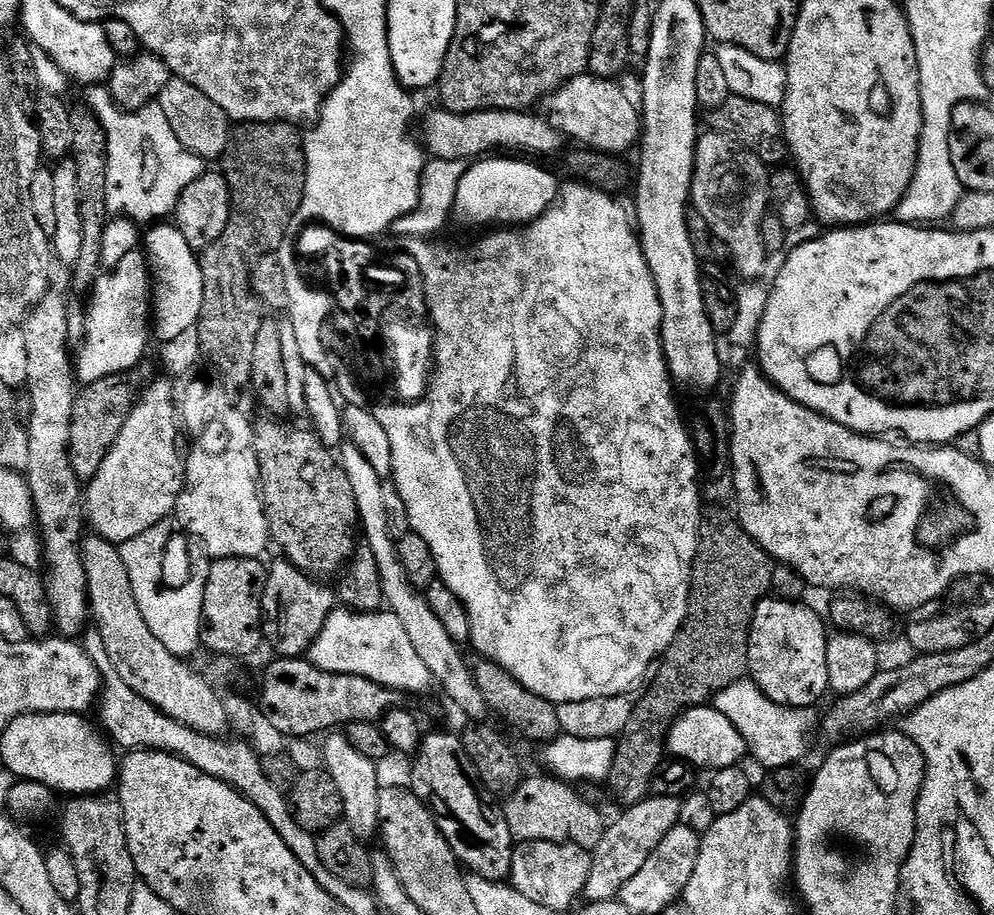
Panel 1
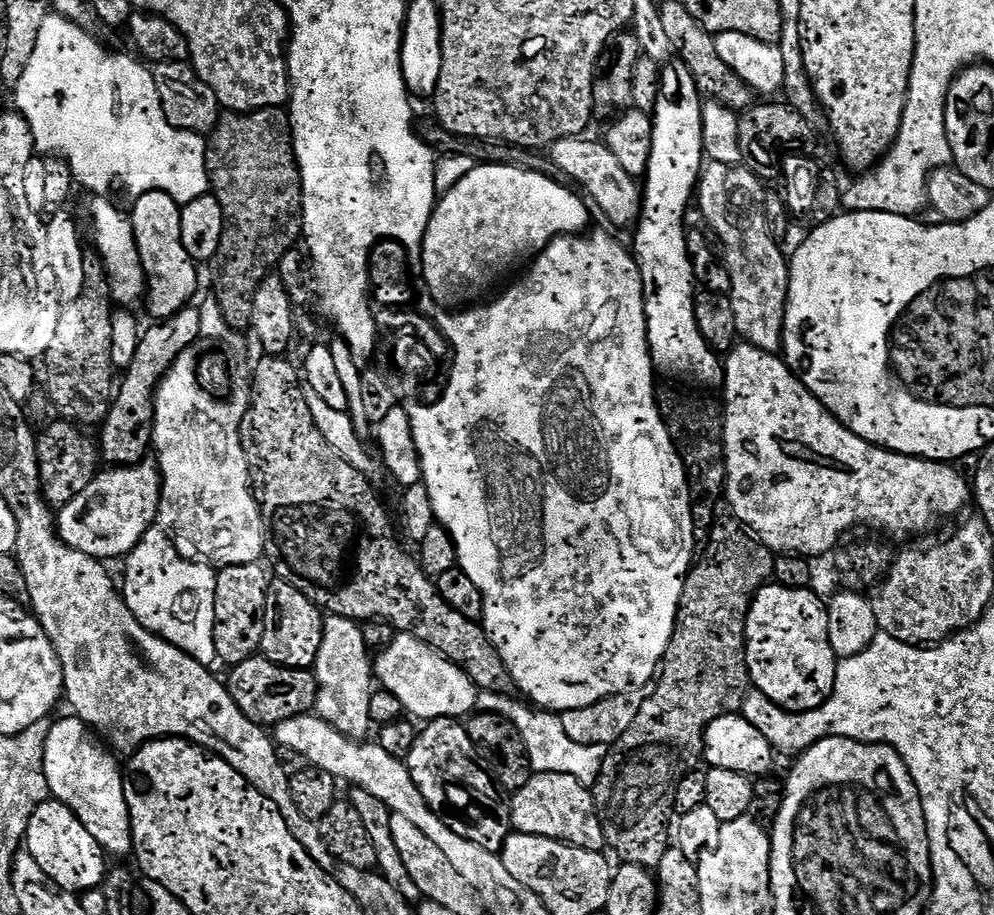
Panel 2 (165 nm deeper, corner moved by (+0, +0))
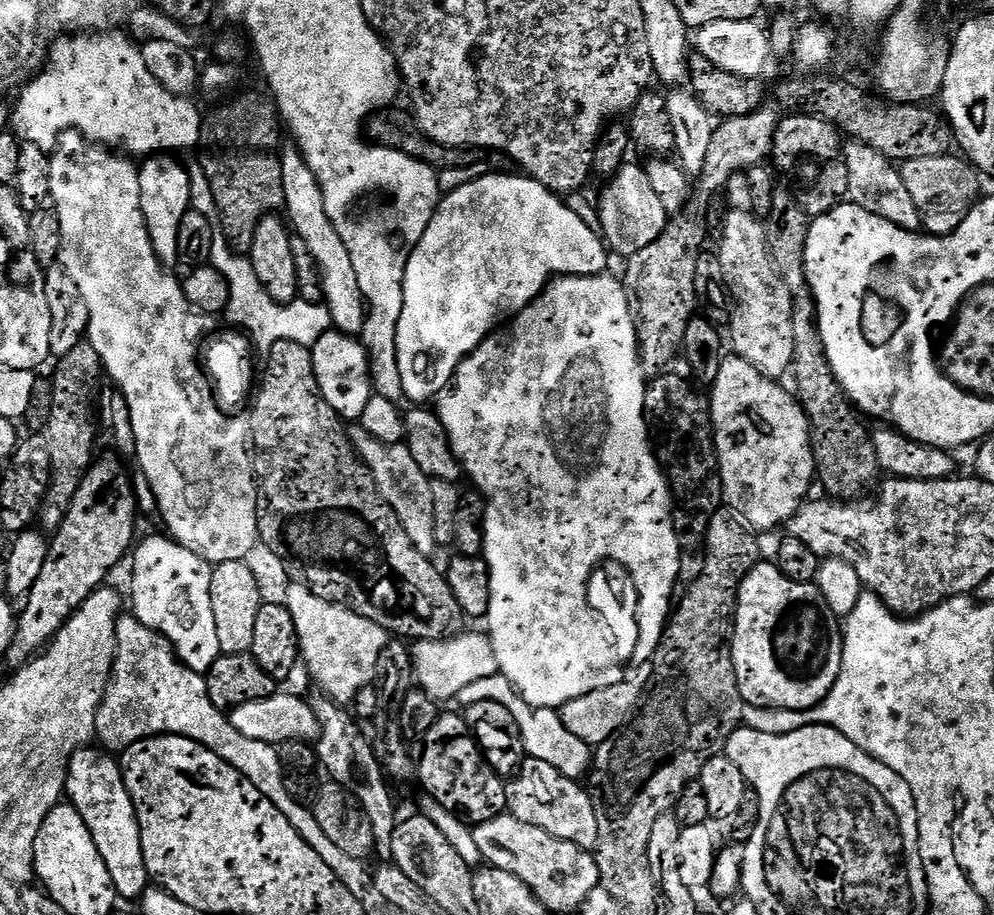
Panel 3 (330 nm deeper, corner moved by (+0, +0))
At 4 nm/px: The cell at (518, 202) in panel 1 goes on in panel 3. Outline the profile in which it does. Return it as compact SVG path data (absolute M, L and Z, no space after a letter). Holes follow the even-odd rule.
M485 174L479 176L477 180L471 180L466 186L447 193L436 208L434 218L426 226L426 234L422 234L422 242L418 242L418 246L410 254L408 265L406 266L406 278L404 279L402 314L398 318L398 326L396 327L396 345L398 346L398 374L402 374L404 400L411 402L413 405L424 406L429 402L435 401L436 397L451 384L452 376L456 373L456 367L486 337L497 331L501 327L502 322L507 321L509 318L514 318L523 308L527 308L548 286L549 282L555 280L557 276L598 276L607 269L604 267L608 264L610 252L602 239L601 233L593 225L592 229L574 209L567 208L560 201L563 199L557 193L550 191L546 186L542 186L527 174L519 175L491 176L491 174Z

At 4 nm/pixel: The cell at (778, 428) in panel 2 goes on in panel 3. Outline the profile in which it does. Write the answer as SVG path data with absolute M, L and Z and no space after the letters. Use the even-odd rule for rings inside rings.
M728 354L720 361L720 369L716 375L715 380L711 381L710 388L712 388L712 396L710 395L710 411L712 414L712 426L714 429L714 443L716 446L716 463L718 465L718 479L722 489L722 496L727 507L734 509L738 514L742 514L744 521L751 526L757 533L763 534L768 532L771 528L787 525L788 519L800 509L800 505L809 499L812 484L814 488L814 481L817 479L816 475L816 459L812 453L812 425L809 421L808 415L804 413L804 407L801 406L800 401L796 399L791 391L784 389L783 383L766 378L758 370L754 370L754 366L750 366L750 362L746 362L740 356L735 354Z

